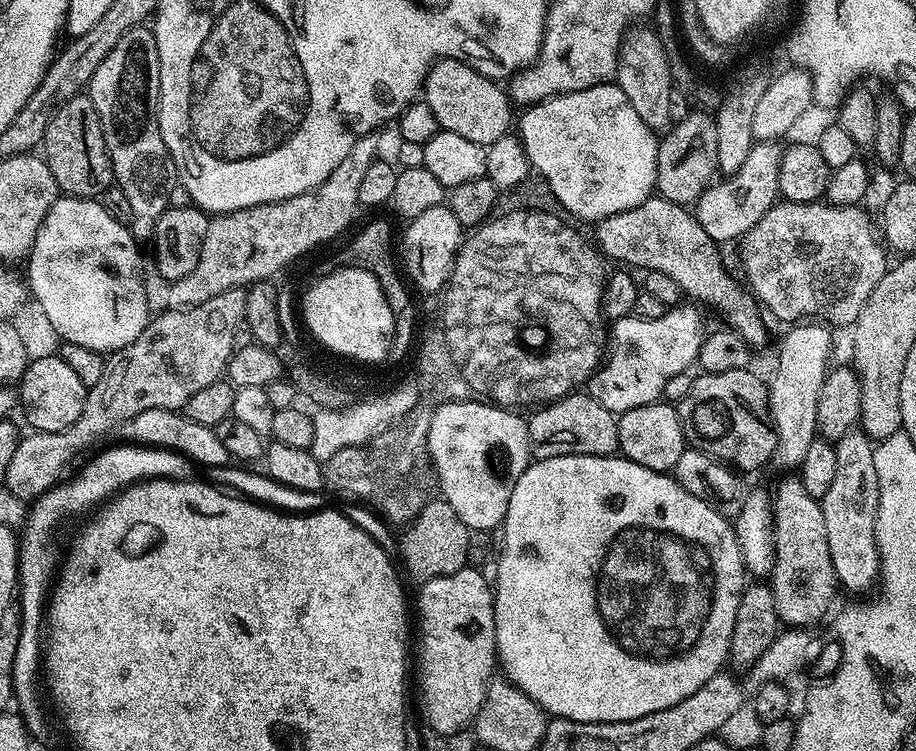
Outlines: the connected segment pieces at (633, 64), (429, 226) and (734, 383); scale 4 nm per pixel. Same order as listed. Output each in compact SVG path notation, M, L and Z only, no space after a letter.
M629 27L620 38L620 53L616 59L614 82L630 98L630 106L638 113L638 118L653 130L664 130L670 124L670 94L673 89L670 67L667 66L666 52L651 27Z
M444 204L423 211L413 220L403 225L404 237L398 240L398 256L404 259L403 271L408 271L407 279L417 284L424 292L439 293L447 285L452 267L455 264L456 253L462 243L462 229L458 218Z
M748 368L697 375L690 392L678 403L685 445L697 448L741 473L752 472L763 464L767 465L776 449L776 426L772 423L772 415L768 409L768 390L769 385L765 381L763 384Z

